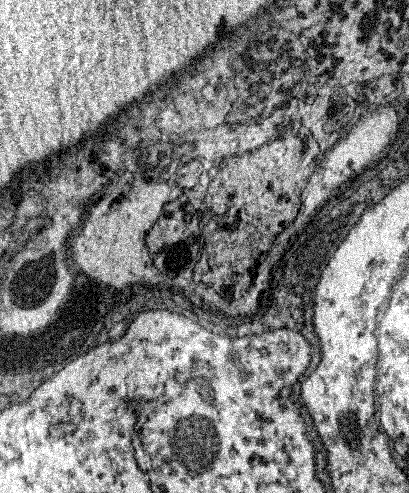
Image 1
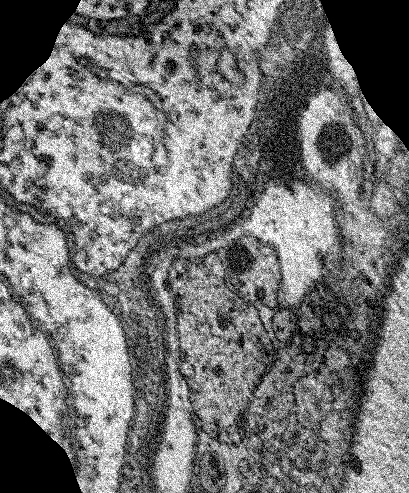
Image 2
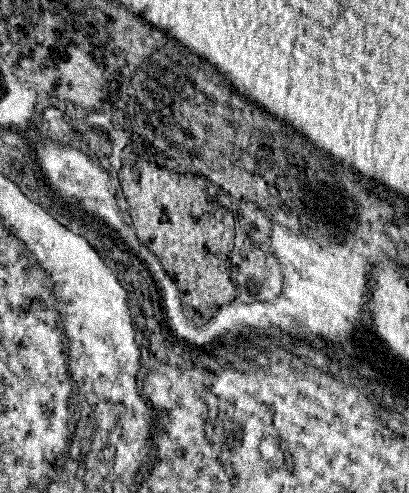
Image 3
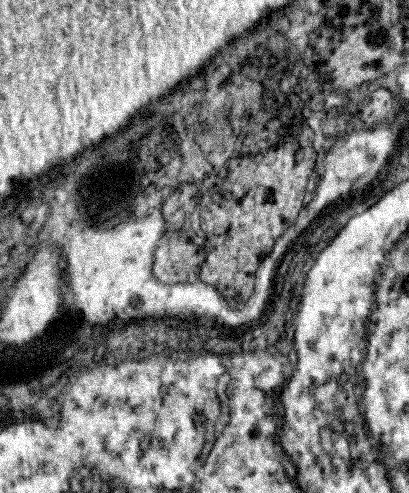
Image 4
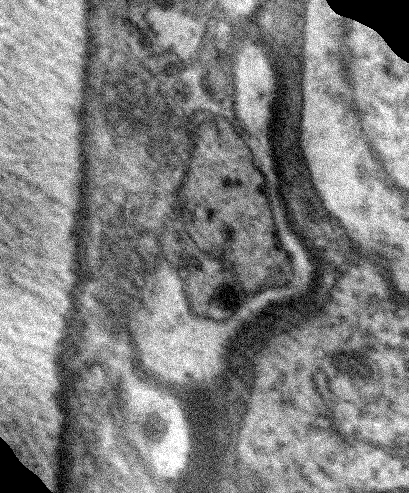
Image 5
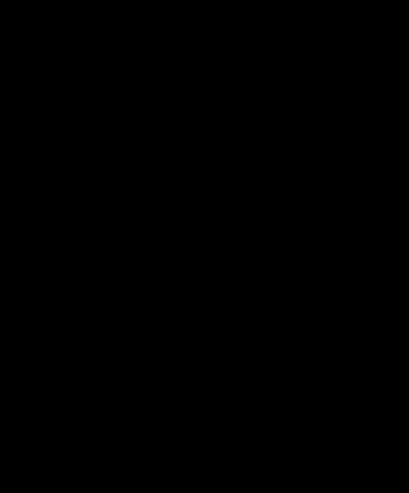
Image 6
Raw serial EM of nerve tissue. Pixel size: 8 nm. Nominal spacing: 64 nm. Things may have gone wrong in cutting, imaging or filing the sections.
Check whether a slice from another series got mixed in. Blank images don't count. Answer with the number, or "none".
none

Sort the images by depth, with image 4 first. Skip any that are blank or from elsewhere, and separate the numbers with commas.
4, 3, 5, 2, 1

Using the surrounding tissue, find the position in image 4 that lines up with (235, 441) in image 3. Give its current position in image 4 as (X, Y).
(199, 422)

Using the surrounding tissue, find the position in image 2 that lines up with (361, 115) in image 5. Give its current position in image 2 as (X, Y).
(71, 411)

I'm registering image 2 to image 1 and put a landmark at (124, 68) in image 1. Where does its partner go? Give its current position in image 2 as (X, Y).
(406, 369)

